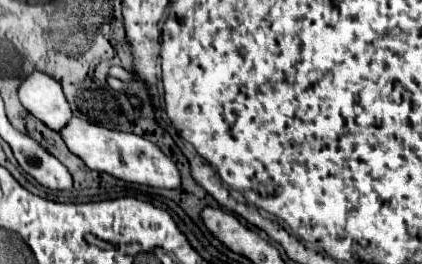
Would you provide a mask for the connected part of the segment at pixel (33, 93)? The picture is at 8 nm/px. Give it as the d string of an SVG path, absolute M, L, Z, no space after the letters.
M34 71L28 75L20 85L18 95L22 105L54 131L64 129L74 117L60 83L46 73Z

